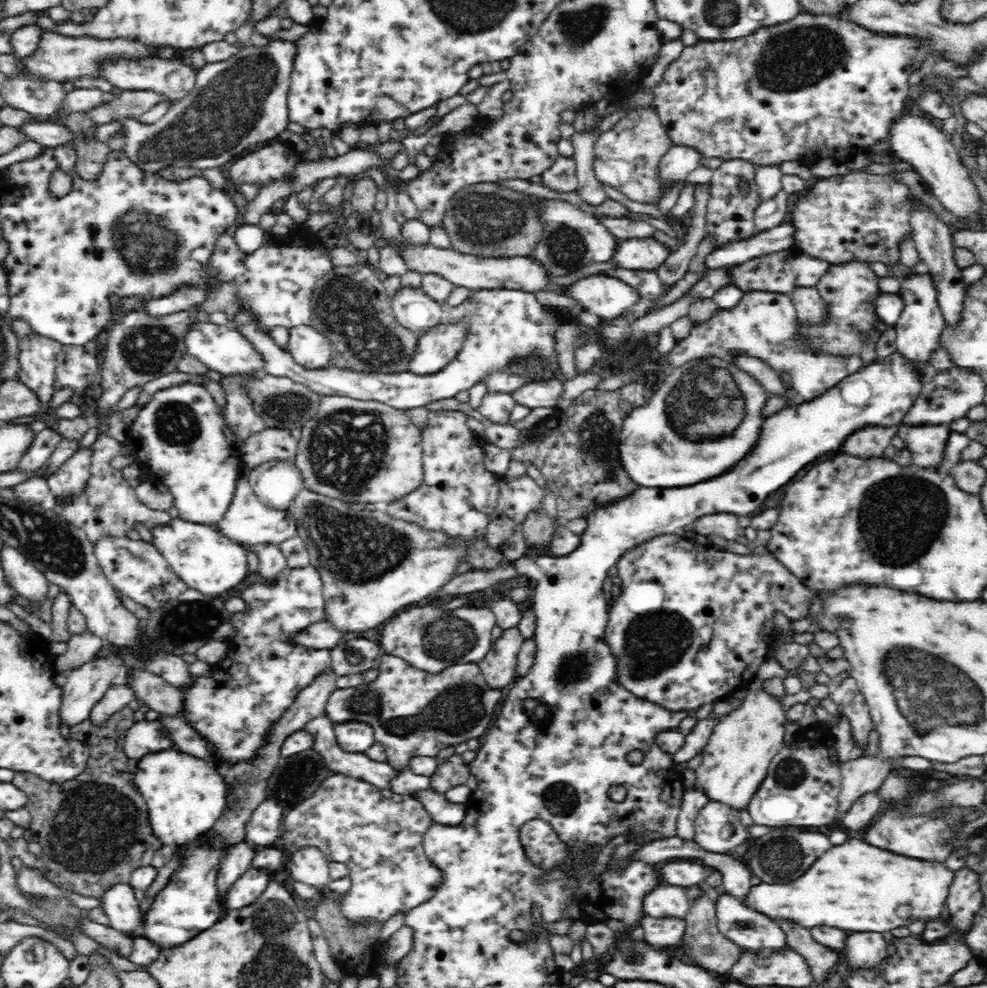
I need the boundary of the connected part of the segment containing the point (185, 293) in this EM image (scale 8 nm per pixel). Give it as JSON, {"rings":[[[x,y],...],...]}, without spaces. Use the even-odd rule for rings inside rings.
{"rings":[[[202,288],[182,290],[182,293],[148,301],[143,306],[143,313],[148,318],[162,318],[176,312],[187,311],[193,304],[204,300],[207,295]]]}

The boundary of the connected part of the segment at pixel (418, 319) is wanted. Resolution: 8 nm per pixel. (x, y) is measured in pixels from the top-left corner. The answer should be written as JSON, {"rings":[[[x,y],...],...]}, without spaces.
{"rings":[[[399,286],[390,296],[389,301],[394,316],[406,328],[412,329],[417,335],[421,335],[429,326],[440,322],[445,318],[446,310],[442,302],[430,297],[428,293],[422,288],[415,288],[414,286]]]}

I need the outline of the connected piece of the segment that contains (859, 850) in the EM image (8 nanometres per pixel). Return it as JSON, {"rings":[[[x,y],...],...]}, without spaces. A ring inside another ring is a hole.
{"rings":[[[848,838],[842,844],[830,846],[818,856],[798,878],[788,884],[766,881],[749,884],[743,903],[766,915],[774,922],[790,922],[812,930],[816,926],[836,926],[842,930],[876,930],[886,932],[908,924],[914,916],[932,916],[940,912],[940,904],[947,896],[953,872],[943,864],[918,862],[902,858],[888,850],[866,844],[860,838]],[[906,908],[906,918],[902,918]]]}

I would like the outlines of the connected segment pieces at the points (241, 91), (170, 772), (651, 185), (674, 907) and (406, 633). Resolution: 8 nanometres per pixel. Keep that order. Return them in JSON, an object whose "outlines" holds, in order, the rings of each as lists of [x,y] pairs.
{"outlines":[[[[282,36],[269,39],[269,42],[262,44],[262,46],[255,46],[253,43],[238,45],[237,51],[234,51],[226,60],[218,62],[209,62],[205,66],[202,66],[195,76],[194,84],[192,88],[183,96],[180,97],[172,108],[166,111],[164,116],[160,117],[158,122],[152,124],[144,124],[138,122],[132,115],[124,115],[124,113],[118,113],[113,120],[118,121],[119,124],[124,124],[128,127],[128,138],[126,138],[126,144],[124,144],[124,150],[133,159],[137,159],[139,163],[146,169],[160,170],[164,165],[176,165],[184,166],[190,163],[196,167],[211,167],[214,165],[222,166],[226,162],[230,162],[234,155],[242,154],[244,150],[249,149],[249,146],[260,145],[264,141],[268,141],[269,138],[276,137],[282,130],[286,129],[286,122],[288,122],[288,109],[287,109],[287,92],[290,86],[291,74],[294,72],[294,62],[298,56],[298,43],[294,40],[286,40]]],[[[173,749],[151,751],[136,761],[134,784],[147,802],[151,827],[162,844],[172,847],[210,830],[224,814],[227,783],[221,771],[204,758]]],[[[648,106],[633,108],[626,116],[616,120],[608,130],[598,135],[593,146],[595,177],[598,182],[620,190],[631,200],[657,204],[664,186],[655,178],[655,168],[659,156],[671,146],[656,113]]],[[[664,882],[656,883],[641,898],[641,910],[651,917],[669,914],[685,916],[689,905],[690,888]]],[[[426,599],[400,609],[382,626],[380,641],[384,654],[395,654],[428,672],[464,661],[477,661],[490,648],[494,615],[476,605],[444,608],[442,599]]]]}

